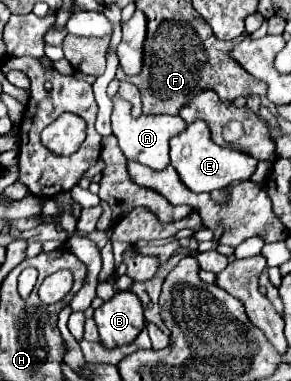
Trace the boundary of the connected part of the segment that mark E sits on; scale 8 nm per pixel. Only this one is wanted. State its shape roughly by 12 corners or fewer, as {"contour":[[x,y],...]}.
{"contour":[[197,120],[171,140],[171,166],[191,192],[255,174],[257,160],[217,146]]}

